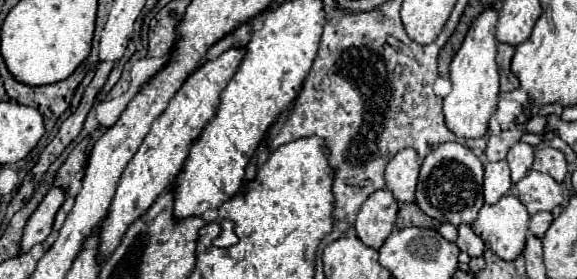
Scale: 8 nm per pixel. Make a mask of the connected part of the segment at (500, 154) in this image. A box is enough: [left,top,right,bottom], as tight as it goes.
[485,127,527,161]

